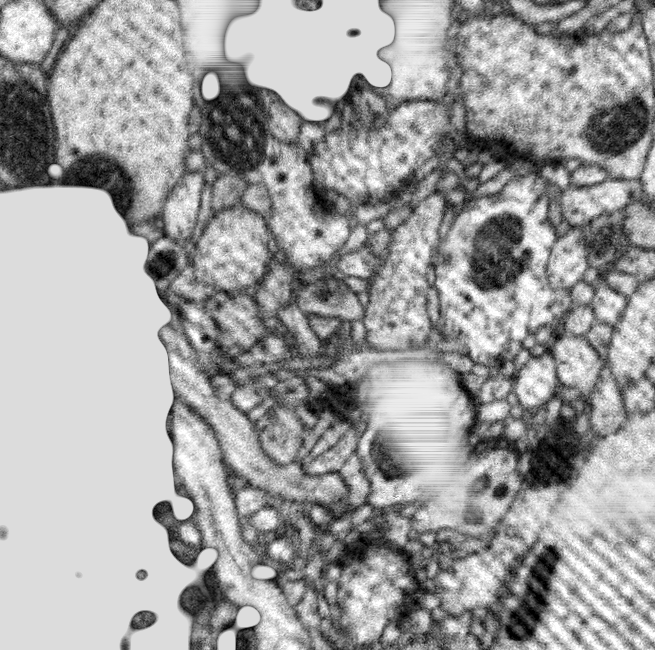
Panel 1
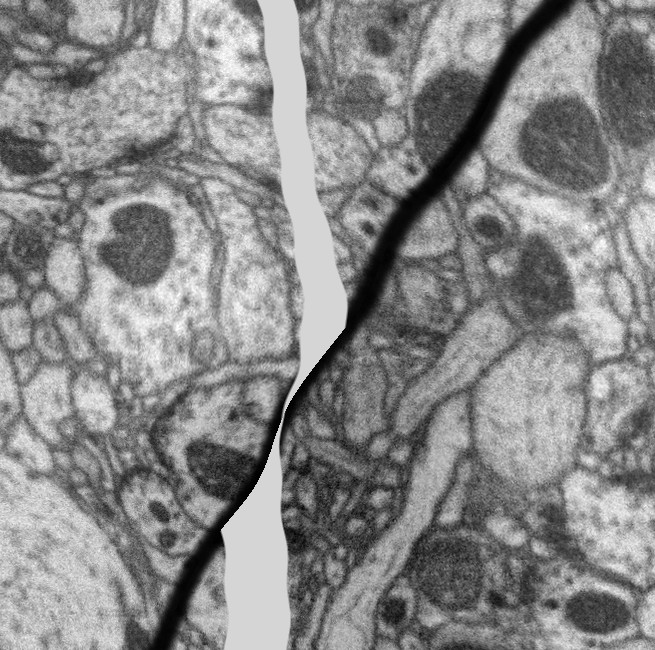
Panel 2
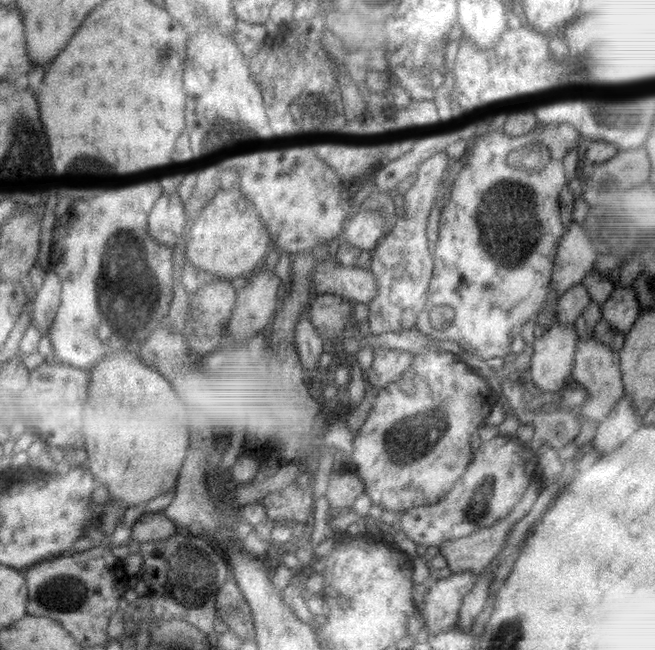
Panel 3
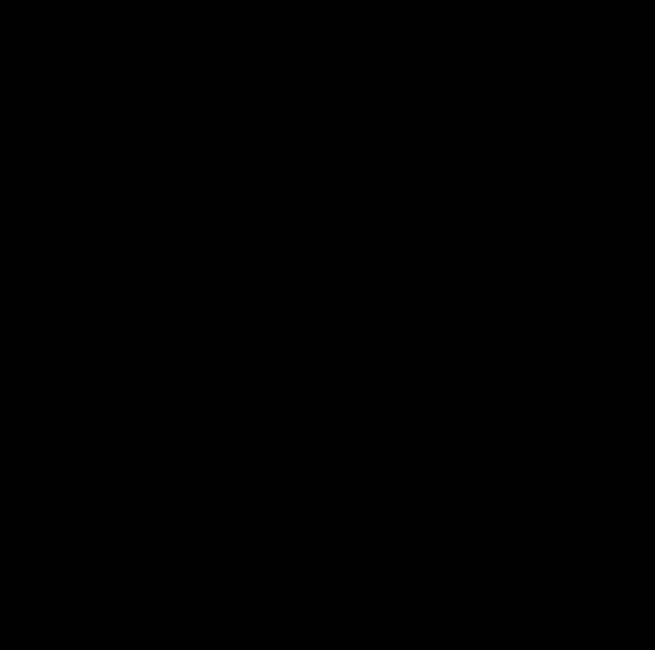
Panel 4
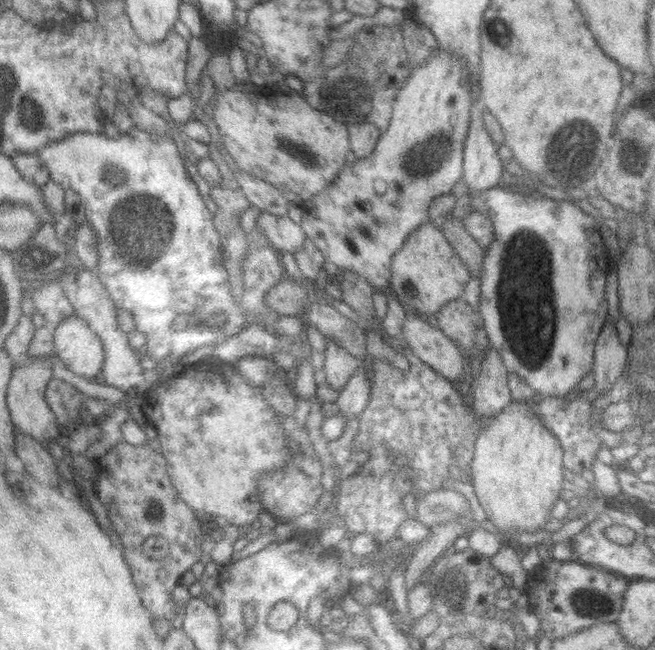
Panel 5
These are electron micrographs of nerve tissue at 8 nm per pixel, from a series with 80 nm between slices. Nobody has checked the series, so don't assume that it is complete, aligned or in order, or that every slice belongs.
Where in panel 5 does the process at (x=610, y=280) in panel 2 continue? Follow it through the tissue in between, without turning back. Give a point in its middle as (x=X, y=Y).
(x=609, y=362)

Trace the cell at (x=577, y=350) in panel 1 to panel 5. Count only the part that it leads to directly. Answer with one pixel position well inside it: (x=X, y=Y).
(x=25, y=400)

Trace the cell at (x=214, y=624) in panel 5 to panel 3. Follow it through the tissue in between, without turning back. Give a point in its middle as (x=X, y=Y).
(x=442, y=605)

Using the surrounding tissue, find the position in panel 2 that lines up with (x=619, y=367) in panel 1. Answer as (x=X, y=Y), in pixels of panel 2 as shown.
(x=4, y=398)

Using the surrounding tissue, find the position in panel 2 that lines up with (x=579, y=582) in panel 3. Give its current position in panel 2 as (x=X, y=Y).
(x=84, y=596)

